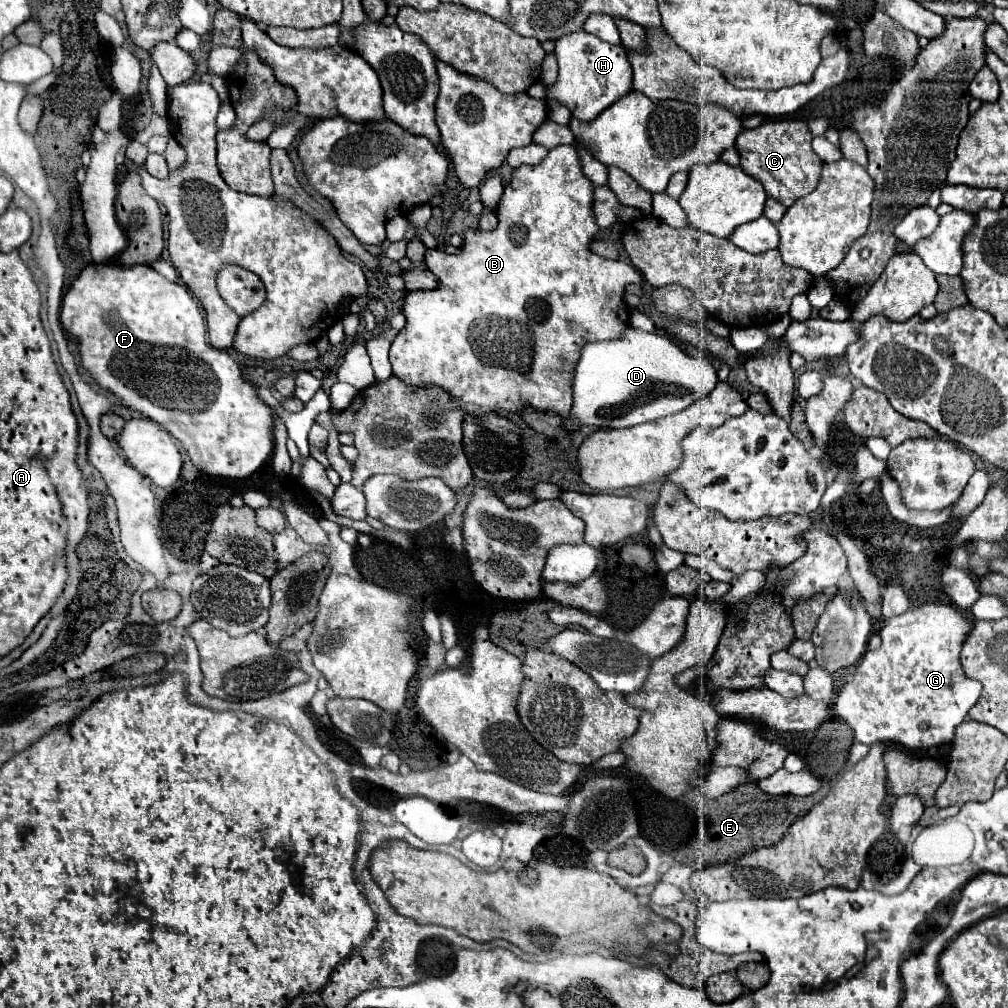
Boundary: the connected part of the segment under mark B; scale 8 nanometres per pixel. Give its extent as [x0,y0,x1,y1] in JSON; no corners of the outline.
[390,144,642,432]

